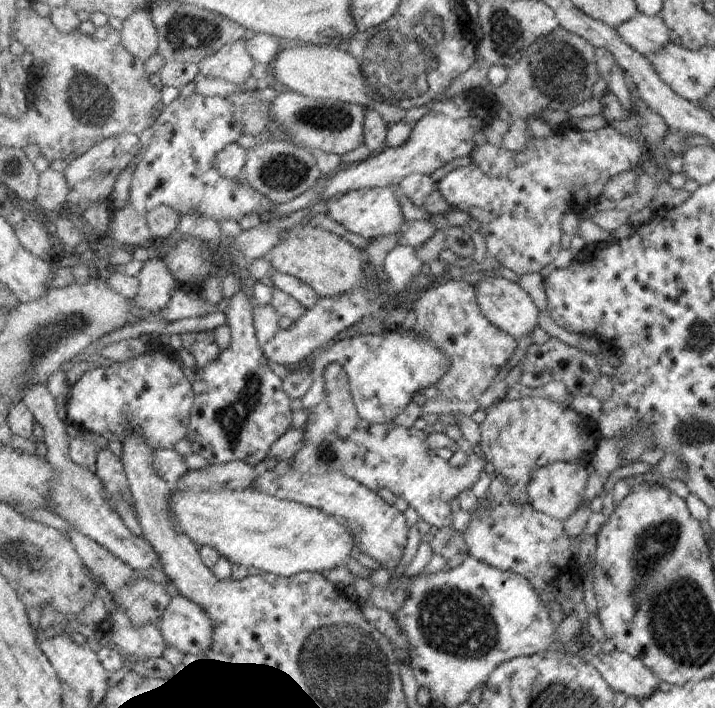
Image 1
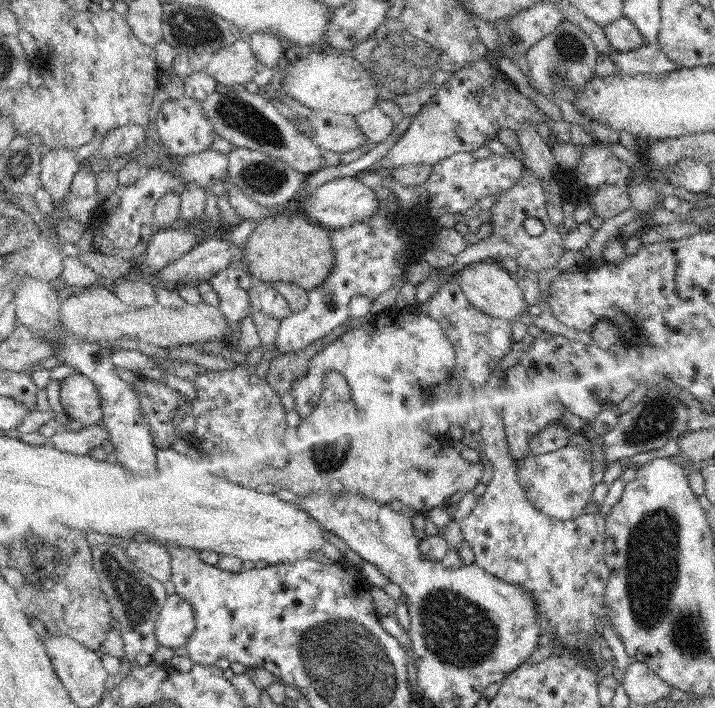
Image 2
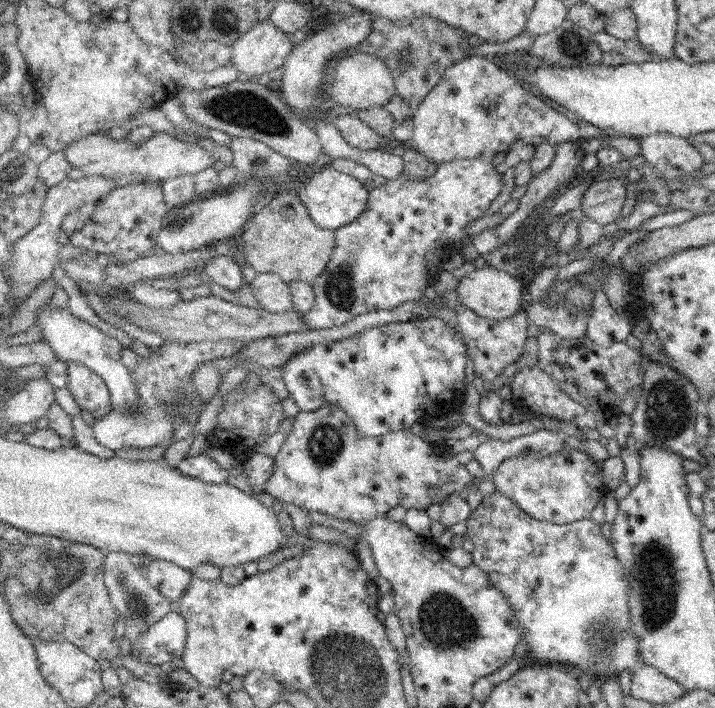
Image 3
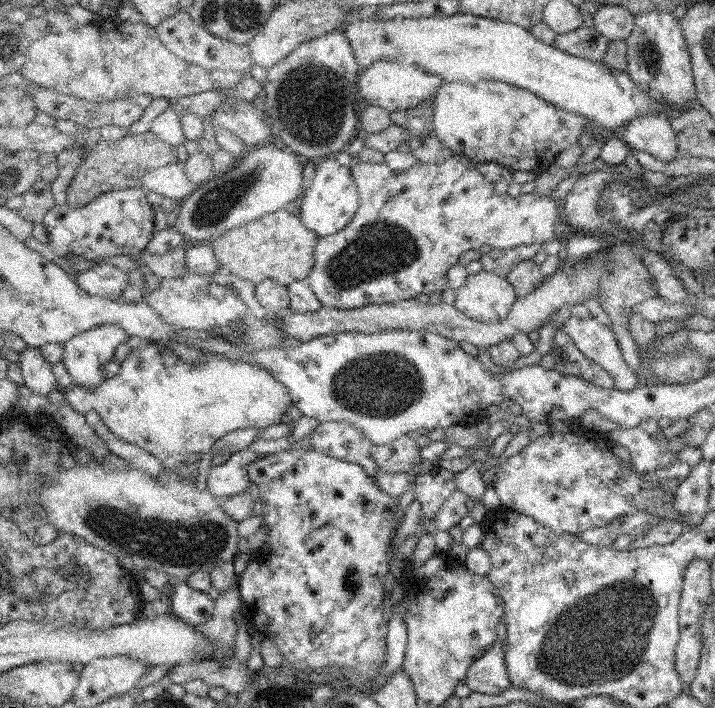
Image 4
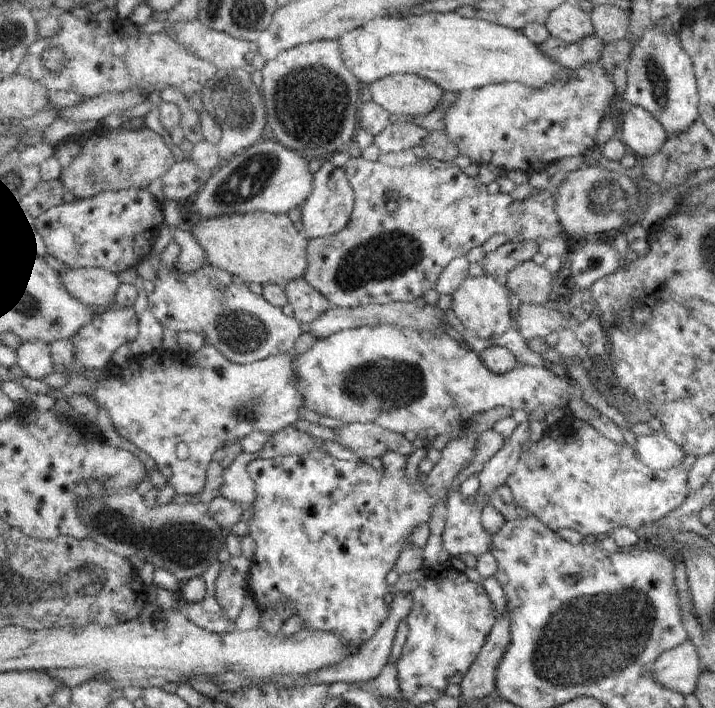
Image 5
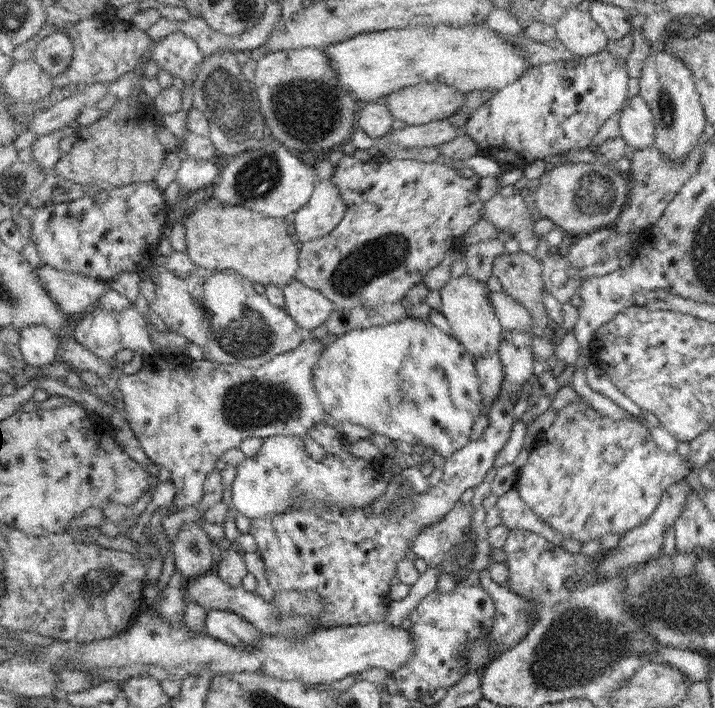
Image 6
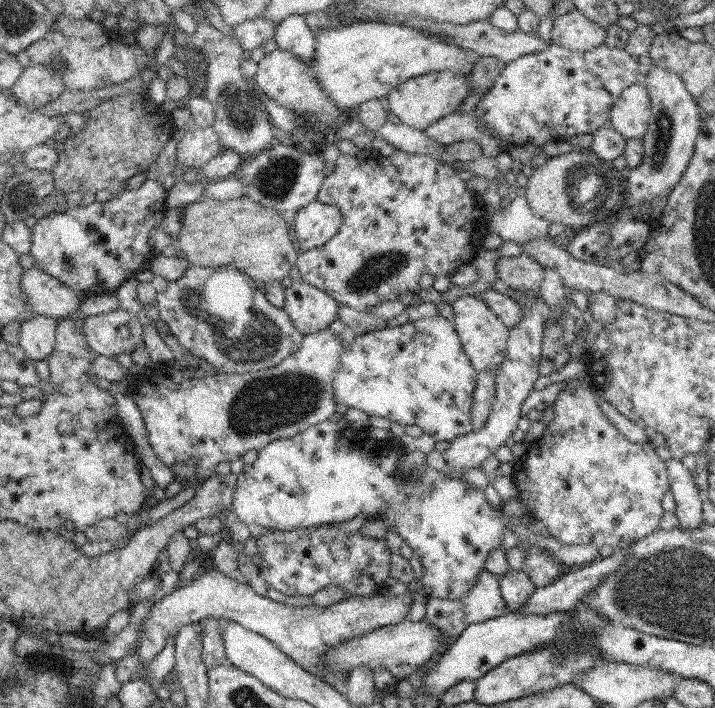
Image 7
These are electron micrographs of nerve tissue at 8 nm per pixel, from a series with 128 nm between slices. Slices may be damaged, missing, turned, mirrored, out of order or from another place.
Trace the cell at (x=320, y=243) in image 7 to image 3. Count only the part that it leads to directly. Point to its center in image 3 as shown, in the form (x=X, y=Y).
(x=335, y=200)

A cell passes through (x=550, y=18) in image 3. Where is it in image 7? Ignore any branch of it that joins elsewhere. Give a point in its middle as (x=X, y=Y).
(x=573, y=31)

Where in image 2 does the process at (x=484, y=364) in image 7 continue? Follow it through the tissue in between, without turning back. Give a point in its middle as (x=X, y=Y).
(x=491, y=290)

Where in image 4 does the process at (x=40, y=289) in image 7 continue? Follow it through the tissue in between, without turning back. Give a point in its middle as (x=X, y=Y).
(x=105, y=281)

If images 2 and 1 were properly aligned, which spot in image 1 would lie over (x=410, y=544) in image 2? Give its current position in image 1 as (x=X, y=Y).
(x=406, y=542)

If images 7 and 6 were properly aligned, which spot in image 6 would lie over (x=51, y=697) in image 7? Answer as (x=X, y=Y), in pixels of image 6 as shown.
(x=48, y=701)

